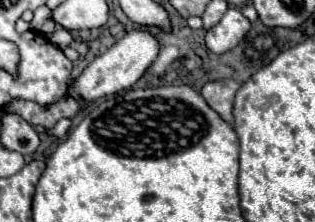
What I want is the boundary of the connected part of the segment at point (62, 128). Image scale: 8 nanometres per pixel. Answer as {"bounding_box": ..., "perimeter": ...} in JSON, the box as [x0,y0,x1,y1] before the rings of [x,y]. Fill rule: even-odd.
{"bounding_box":[46,118,72,138],"perimeter":[[[64,118],[64,120],[58,120],[54,128],[50,128],[50,130],[46,130],[46,134],[50,134],[50,136],[54,136],[54,138],[64,138],[64,136],[68,134],[68,130],[70,130],[70,126],[72,126],[72,122]]]}

